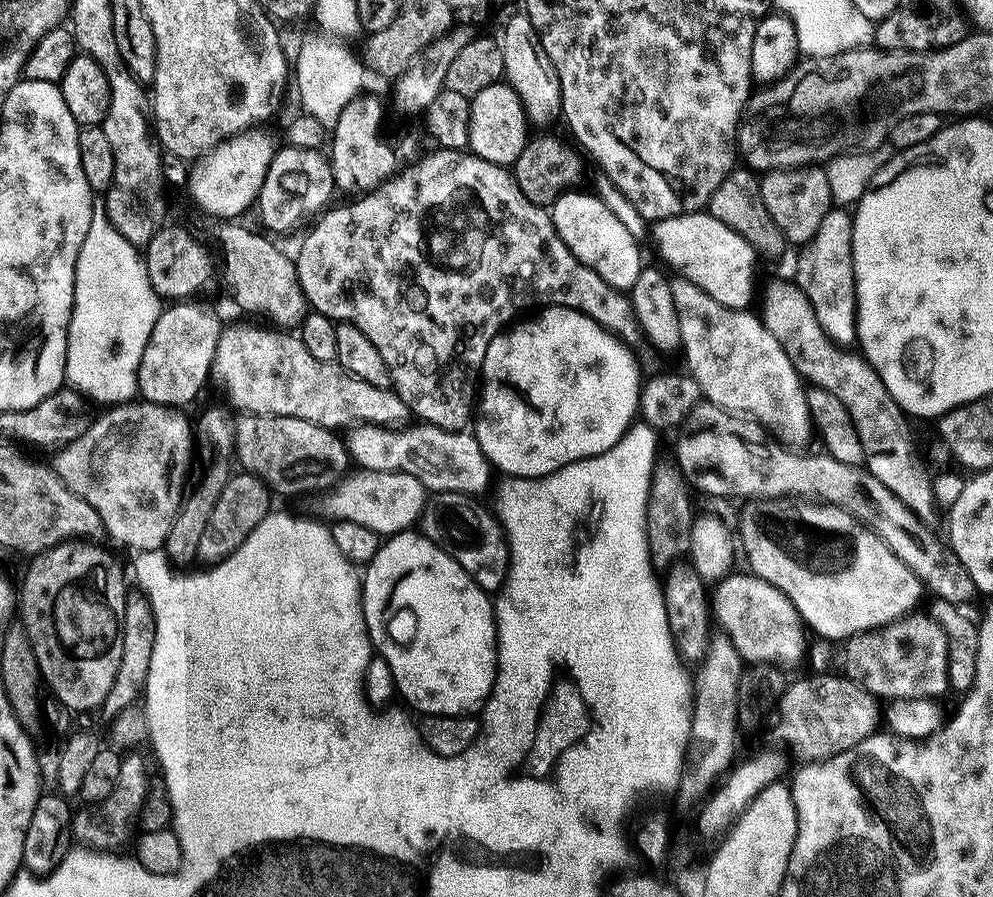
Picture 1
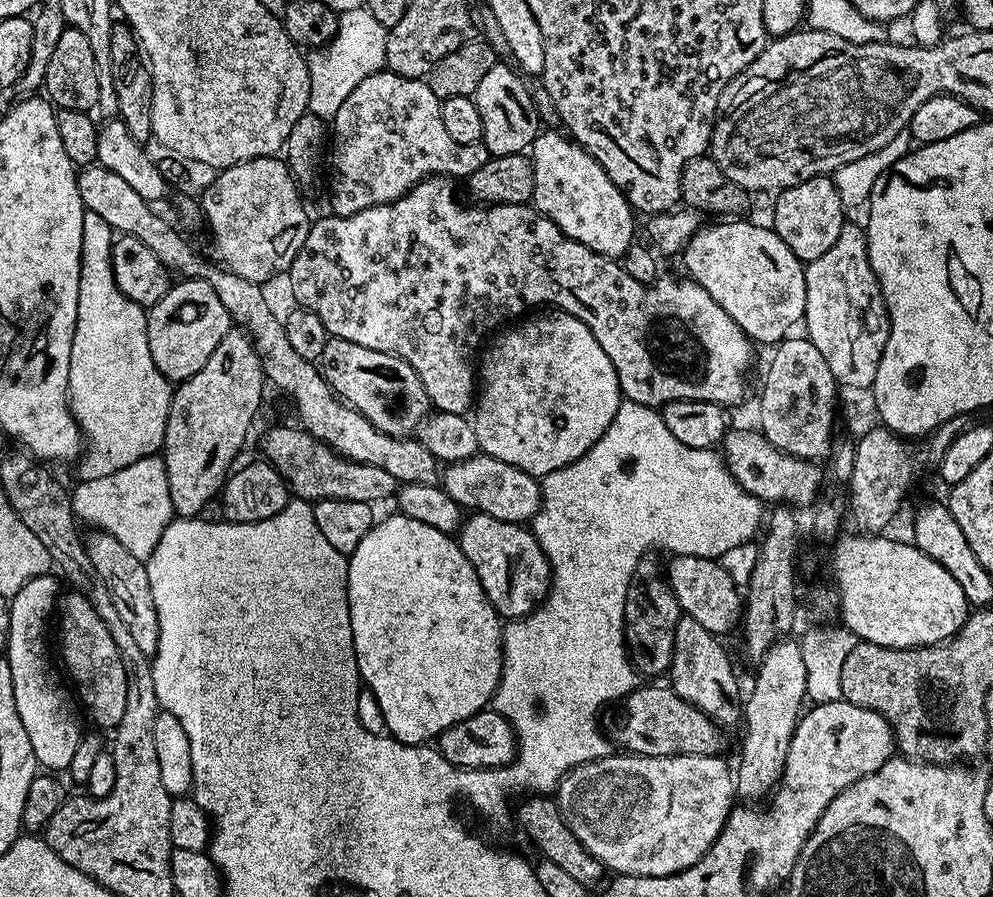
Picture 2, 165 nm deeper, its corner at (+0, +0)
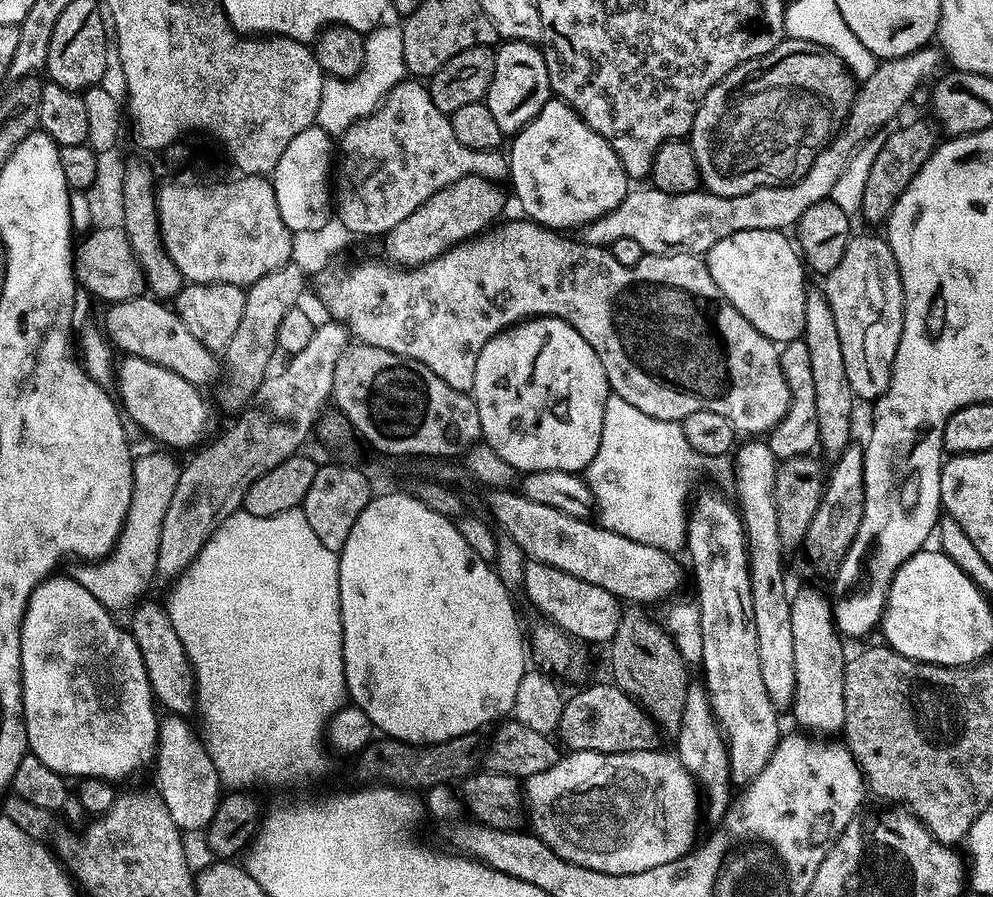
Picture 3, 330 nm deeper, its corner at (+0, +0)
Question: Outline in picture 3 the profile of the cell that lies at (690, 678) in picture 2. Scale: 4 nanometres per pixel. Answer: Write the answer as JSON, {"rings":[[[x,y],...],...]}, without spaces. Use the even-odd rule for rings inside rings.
{"rings":[[[696,682],[696,684],[687,685],[680,705],[680,719],[676,734],[674,755],[696,779],[697,789],[702,793],[702,800],[706,805],[706,820],[709,820],[712,826],[719,825],[733,803],[734,785],[728,757],[728,742],[720,730],[720,723],[716,721],[712,702],[708,697],[708,689],[703,683]]]}

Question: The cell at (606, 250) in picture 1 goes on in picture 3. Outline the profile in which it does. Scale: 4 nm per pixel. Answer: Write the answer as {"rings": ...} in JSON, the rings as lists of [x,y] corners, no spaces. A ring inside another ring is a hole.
{"rings":[[[553,98],[540,113],[511,137],[512,149],[507,149],[508,176],[512,180],[512,188],[516,191],[516,200],[525,217],[543,224],[553,230],[579,230],[584,225],[602,218],[614,206],[622,202],[630,191],[630,177],[622,166],[612,143],[606,137],[593,130],[583,117],[566,101]]]}

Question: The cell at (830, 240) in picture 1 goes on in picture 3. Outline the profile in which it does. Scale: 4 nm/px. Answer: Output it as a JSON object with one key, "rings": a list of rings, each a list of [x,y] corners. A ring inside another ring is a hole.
{"rings":[[[853,235],[842,262],[827,273],[825,280],[828,281],[822,290],[838,322],[852,394],[861,401],[875,402],[890,386],[894,358],[904,329],[904,282],[899,262],[883,235]]]}

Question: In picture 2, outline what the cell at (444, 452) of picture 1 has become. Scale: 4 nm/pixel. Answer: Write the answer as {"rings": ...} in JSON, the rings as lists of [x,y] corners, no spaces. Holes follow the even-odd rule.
{"rings":[[[477,454],[447,465],[442,472],[442,487],[461,509],[485,512],[506,522],[527,525],[540,509],[540,480],[518,470],[511,459],[496,454]]]}

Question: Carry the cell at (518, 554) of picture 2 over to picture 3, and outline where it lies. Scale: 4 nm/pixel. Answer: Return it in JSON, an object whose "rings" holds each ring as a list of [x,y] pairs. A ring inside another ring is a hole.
{"rings":[[[528,560],[525,566],[525,578],[523,584],[523,591],[528,591],[528,600],[537,608],[538,611],[544,615],[543,619],[545,621],[555,624],[561,630],[568,633],[573,638],[577,638],[579,641],[585,642],[584,640],[589,640],[592,644],[604,644],[607,645],[614,638],[614,634],[618,630],[620,625],[620,617],[622,615],[622,602],[614,595],[610,594],[610,590],[602,590],[602,586],[594,586],[594,582],[582,582],[582,578],[574,578],[574,574],[566,574],[566,570],[558,570],[554,566],[546,566],[542,562],[537,560]]]}

